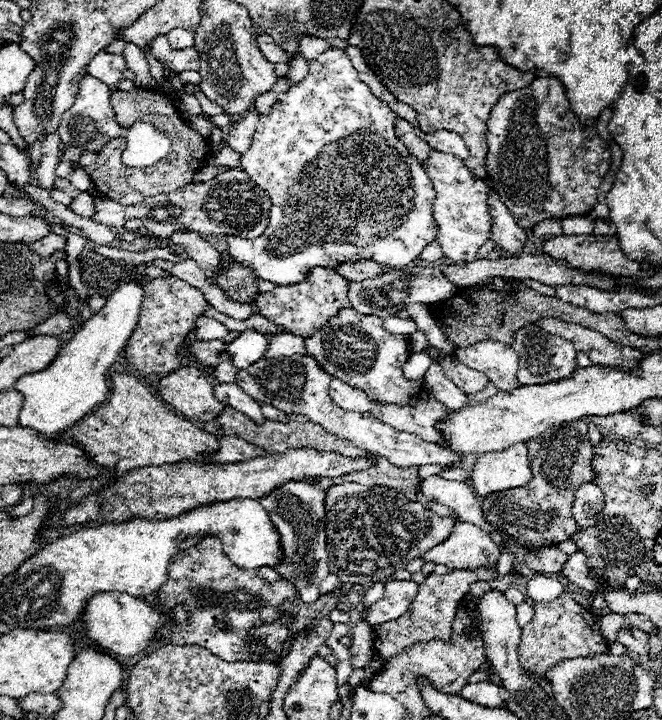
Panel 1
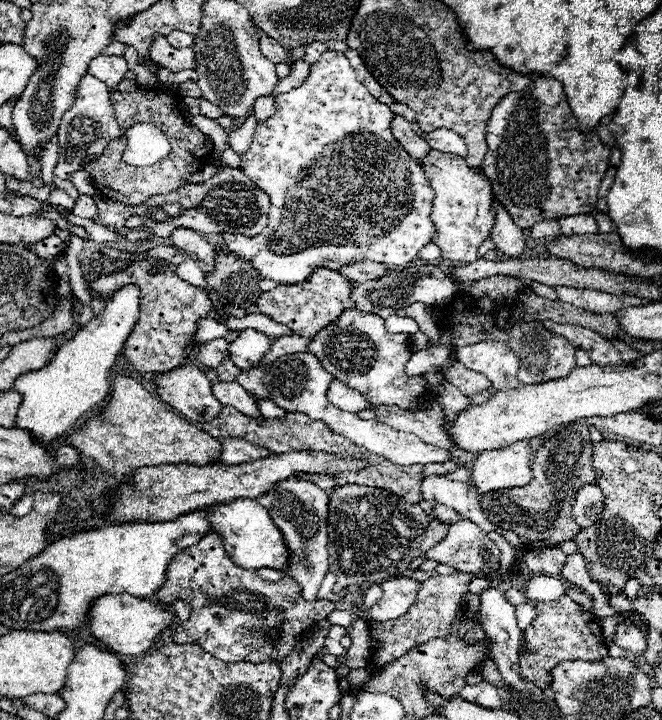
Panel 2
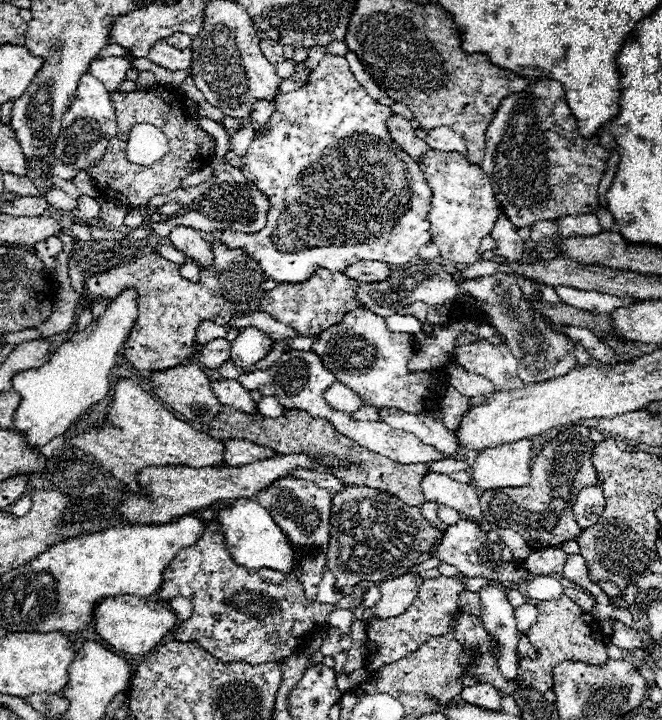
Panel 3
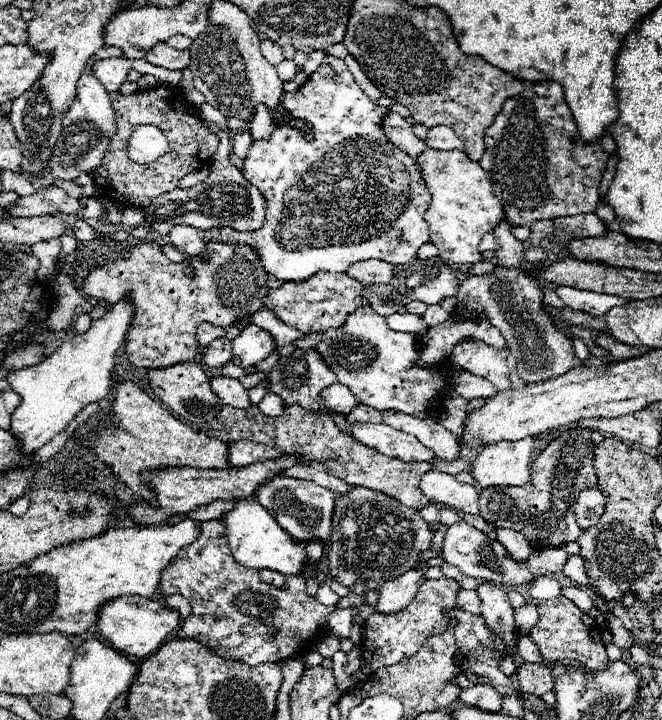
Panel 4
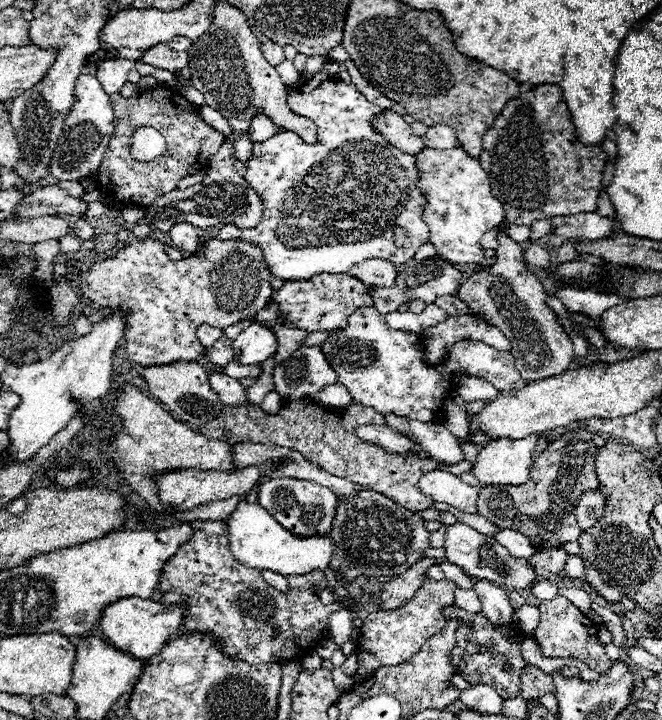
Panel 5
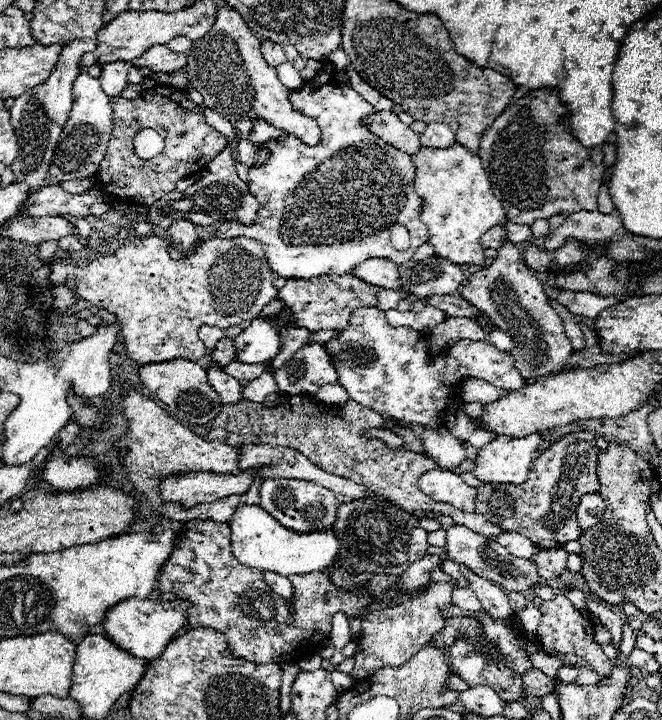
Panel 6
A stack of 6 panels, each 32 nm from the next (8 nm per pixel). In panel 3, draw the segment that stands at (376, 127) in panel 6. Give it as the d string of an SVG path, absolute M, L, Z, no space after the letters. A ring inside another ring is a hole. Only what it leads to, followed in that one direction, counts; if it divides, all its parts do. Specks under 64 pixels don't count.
M392 114L386 122L386 128L390 132L390 138L410 156L420 158L426 150L428 150L428 144L424 140L420 140L416 134L414 134L414 128L410 126L410 122L398 114Z

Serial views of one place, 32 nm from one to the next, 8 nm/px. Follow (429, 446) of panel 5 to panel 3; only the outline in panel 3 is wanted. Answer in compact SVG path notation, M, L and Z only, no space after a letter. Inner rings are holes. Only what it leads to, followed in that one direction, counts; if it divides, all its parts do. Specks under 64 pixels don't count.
M432 406L422 416L412 416L398 408L382 408L378 412L382 416L382 422L392 426L394 430L404 430L414 434L422 444L436 448L446 458L452 458L460 448L456 436L442 426L442 414L438 406Z

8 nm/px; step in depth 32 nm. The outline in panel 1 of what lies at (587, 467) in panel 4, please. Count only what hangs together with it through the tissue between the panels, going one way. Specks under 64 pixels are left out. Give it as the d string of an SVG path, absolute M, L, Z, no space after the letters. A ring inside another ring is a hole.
M586 422L562 424L532 458L532 482L514 490L490 492L482 498L482 512L486 520L500 528L500 532L512 534L516 542L526 550L542 546L556 546L570 540L578 532L578 524L572 518L574 492L588 482L594 482L592 470L592 444L588 444Z

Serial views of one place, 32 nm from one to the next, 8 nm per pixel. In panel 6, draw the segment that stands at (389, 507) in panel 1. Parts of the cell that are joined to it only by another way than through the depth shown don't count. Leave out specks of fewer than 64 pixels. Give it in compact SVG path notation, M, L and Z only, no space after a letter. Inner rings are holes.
M354 500L350 504L340 504L338 508L338 516L334 522L334 532L338 536L338 540L342 540L340 544L340 552L336 556L336 560L340 560L342 568L346 568L350 572L350 566L356 566L356 572L370 572L370 574L396 574L400 576L412 562L420 560L426 554L428 548L428 532L424 532L418 524L418 520L408 514L402 512L398 506L394 504L384 504L382 500Z

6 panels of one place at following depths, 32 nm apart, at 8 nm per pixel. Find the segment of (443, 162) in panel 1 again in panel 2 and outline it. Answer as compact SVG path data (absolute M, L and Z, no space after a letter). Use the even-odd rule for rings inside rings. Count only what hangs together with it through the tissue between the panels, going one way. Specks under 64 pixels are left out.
M430 150L426 158L420 160L426 178L434 190L430 220L434 224L434 244L440 248L444 260L456 264L470 264L478 260L478 246L490 236L494 226L494 206L492 206L492 186L478 168L470 168L462 156Z

